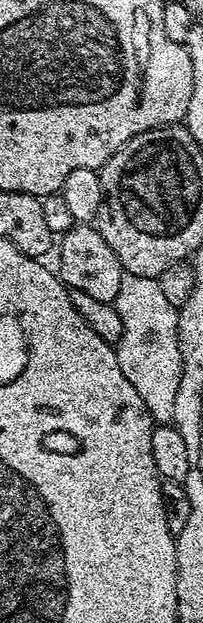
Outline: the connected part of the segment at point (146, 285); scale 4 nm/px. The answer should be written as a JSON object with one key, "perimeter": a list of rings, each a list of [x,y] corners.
{"perimeter":[[[127,273],[122,277],[115,302],[118,317],[122,317],[122,337],[115,344],[122,374],[134,385],[138,397],[146,405],[157,424],[172,423],[174,401],[182,381],[182,349],[178,345],[178,308],[162,293],[159,279],[138,277]]]}

